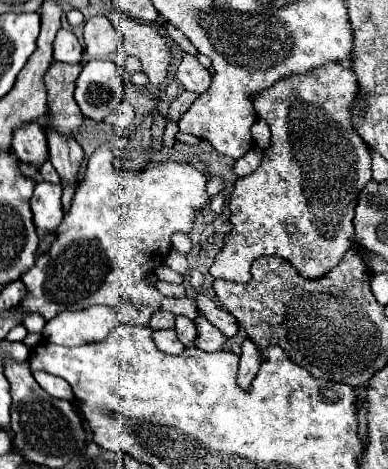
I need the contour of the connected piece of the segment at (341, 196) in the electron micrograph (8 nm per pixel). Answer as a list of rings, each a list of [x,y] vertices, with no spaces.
[[[332,61],[328,65],[320,65],[320,69],[312,69],[312,71],[302,73],[302,75],[284,77],[276,85],[268,87],[264,93],[260,93],[256,97],[256,101],[254,101],[256,113],[258,113],[260,119],[264,119],[270,125],[272,137],[270,137],[270,145],[264,149],[264,159],[262,159],[260,167],[254,173],[238,179],[236,185],[234,185],[234,191],[232,191],[232,197],[230,197],[230,223],[232,223],[232,231],[226,235],[224,249],[220,251],[220,255],[216,255],[216,261],[210,267],[210,275],[212,277],[234,281],[234,283],[248,283],[250,281],[250,265],[252,265],[254,259],[258,259],[262,255],[272,255],[272,257],[286,259],[288,263],[294,265],[294,269],[304,279],[320,279],[320,277],[324,277],[330,269],[334,269],[340,263],[340,259],[344,257],[344,253],[354,243],[354,225],[352,225],[352,219],[354,219],[354,207],[358,203],[358,193],[372,179],[372,169],[370,169],[372,157],[370,157],[370,151],[364,147],[366,143],[358,137],[358,133],[354,131],[354,127],[350,123],[350,105],[354,103],[356,93],[358,93],[358,83],[356,83],[356,75],[352,73],[352,69],[344,67],[342,63],[334,63]]]

